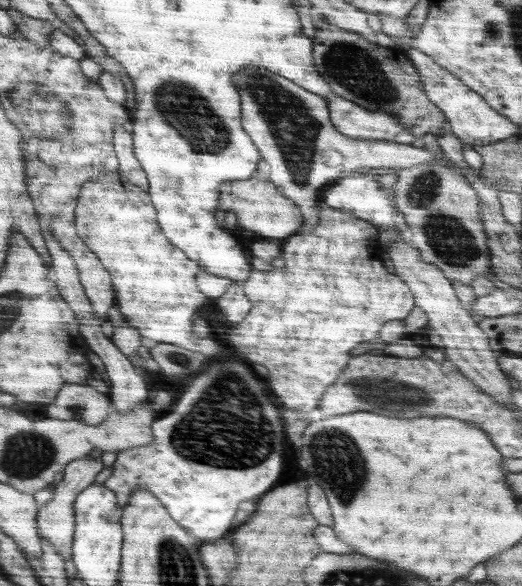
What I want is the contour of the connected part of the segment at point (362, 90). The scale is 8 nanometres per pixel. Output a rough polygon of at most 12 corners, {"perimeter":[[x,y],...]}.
{"perimeter":[[322,18],[314,62],[334,93],[414,138],[450,132],[404,50]]}

